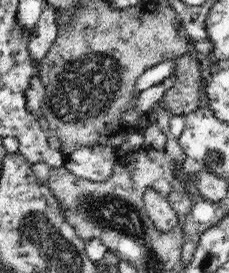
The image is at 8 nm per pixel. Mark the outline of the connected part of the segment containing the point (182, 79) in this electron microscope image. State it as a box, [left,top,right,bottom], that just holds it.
[157,51,203,116]

